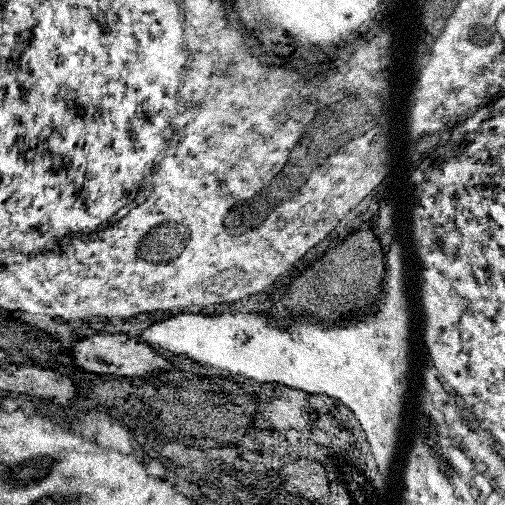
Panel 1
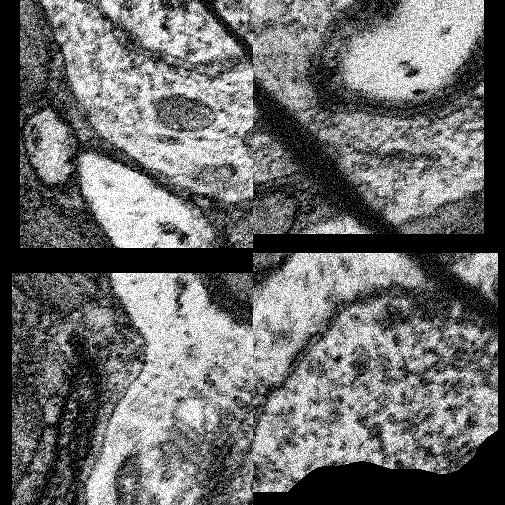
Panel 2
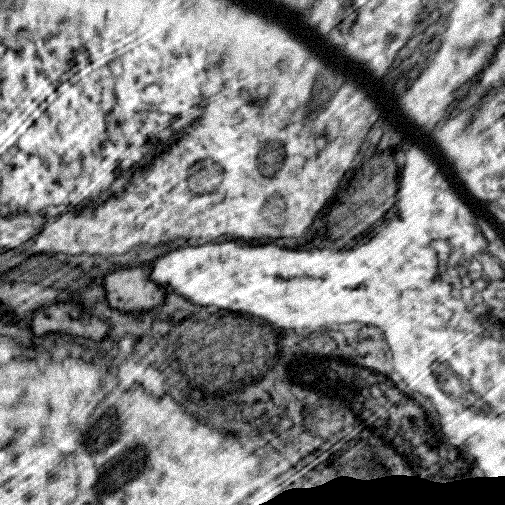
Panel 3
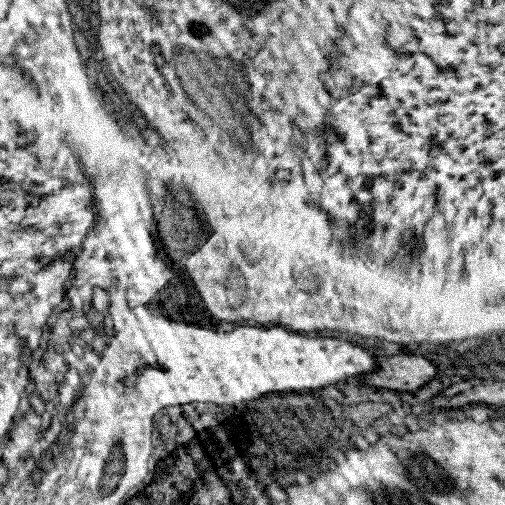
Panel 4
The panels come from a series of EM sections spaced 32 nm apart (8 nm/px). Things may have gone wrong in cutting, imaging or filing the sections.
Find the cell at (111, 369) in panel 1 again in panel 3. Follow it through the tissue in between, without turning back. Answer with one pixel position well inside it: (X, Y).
(133, 289)

